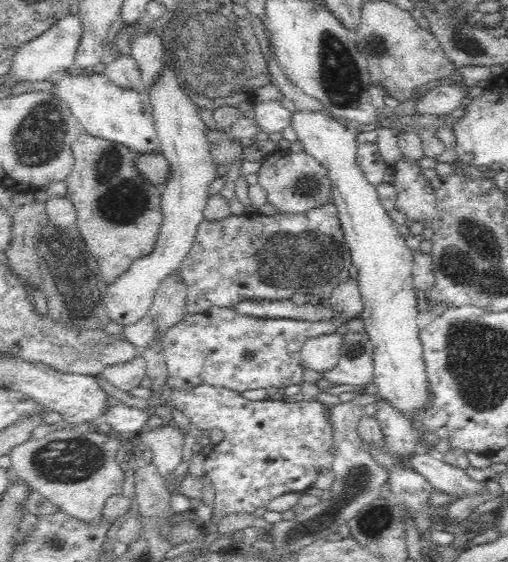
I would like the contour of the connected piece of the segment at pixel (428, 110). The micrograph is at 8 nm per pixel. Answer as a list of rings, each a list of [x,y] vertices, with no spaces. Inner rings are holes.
[[[454,84],[449,85],[439,85],[434,89],[430,89],[425,92],[425,95],[416,100],[416,116],[421,115],[445,115],[454,111],[454,109],[459,108],[464,101],[464,97],[467,97],[467,91],[454,86]]]

